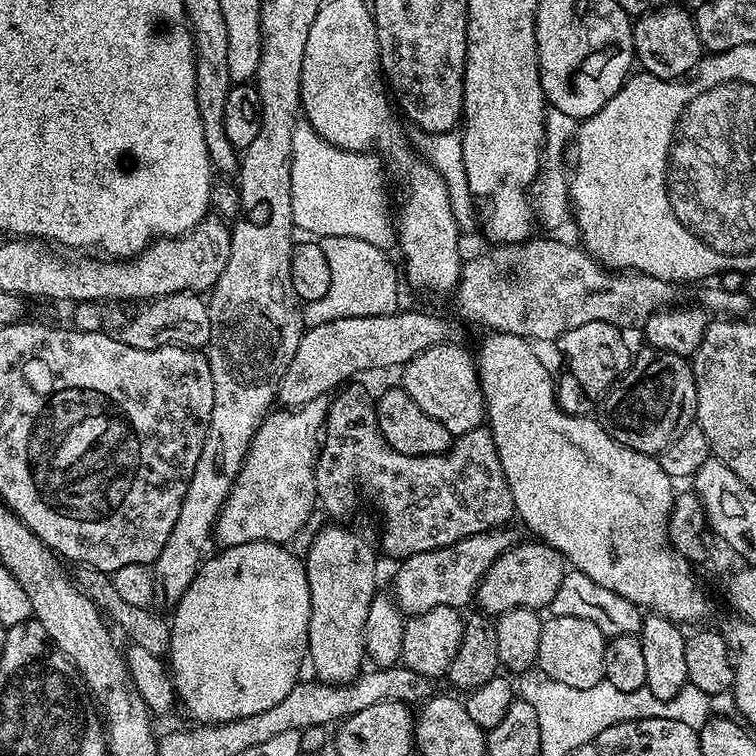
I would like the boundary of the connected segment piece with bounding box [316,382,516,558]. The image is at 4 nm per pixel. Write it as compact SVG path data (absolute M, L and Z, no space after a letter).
M360 382L341 387L331 397L328 416L324 419L320 454L316 457L316 495L321 509L324 507L332 516L348 516L355 510L360 492L369 496L380 507L380 516L384 519L379 547L383 555L385 552L395 558L422 554L426 550L450 546L474 534L503 529L507 525L504 523L516 516L514 494L510 494L510 482L506 482L491 428L481 426L455 437L452 447L439 456L398 454L388 445L386 438L382 438L374 396L356 383Z

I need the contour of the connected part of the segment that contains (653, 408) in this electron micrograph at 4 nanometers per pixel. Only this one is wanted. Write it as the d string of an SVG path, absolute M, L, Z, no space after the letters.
M645 347L643 351L635 353L628 371L604 395L598 408L598 419L603 424L604 429L615 438L617 444L647 456L656 456L665 452L675 440L682 438L685 430L695 421L696 383L694 382L692 365L685 357L663 352L657 348Z

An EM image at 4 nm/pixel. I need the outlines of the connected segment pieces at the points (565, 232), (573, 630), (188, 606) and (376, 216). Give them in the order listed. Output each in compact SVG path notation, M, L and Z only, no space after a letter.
M549 107L544 113L544 155L542 167L538 177L538 187L534 192L534 216L545 228L545 233L566 244L576 244L580 238L580 230L576 227L576 218L572 211L572 202L568 194L570 183L569 173L566 171L566 153L575 137L578 127L577 117L562 114L562 110Z
M552 616L542 623L542 638L538 638L538 654L536 664L539 671L545 672L554 682L563 682L566 686L574 686L577 690L590 690L590 686L598 686L604 678L606 662L606 646L608 640L594 626L594 622L586 622L586 618L562 618Z
M259 540L224 548L217 556L209 555L186 594L176 603L170 616L167 659L179 703L184 703L197 725L225 724L262 714L262 710L270 710L282 702L301 679L300 667L303 664L305 667L308 655L310 586L305 561L288 550L268 540Z
M298 122L294 126L294 154L292 155L292 165L290 166L290 194L292 195L292 205L294 206L294 225L304 232L309 232L309 237L323 238L326 236L337 236L345 238L358 238L363 242L370 242L371 245L385 250L391 249L397 243L396 230L394 227L394 216L388 213L388 196L384 193L384 180L386 181L386 168L381 157L376 154L365 154L362 152L347 152L341 148L336 148L330 142L326 142L318 135L307 122Z

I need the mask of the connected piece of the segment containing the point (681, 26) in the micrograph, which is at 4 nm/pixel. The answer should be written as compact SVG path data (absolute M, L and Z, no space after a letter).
M675 6L659 8L657 12L647 12L633 23L632 51L635 63L651 76L671 81L687 77L702 60L702 49L693 13L683 12Z

